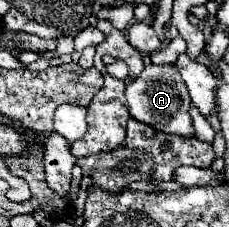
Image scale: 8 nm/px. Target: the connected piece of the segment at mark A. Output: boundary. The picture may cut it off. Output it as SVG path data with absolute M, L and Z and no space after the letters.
M164 65L164 67L144 67L144 71L126 87L126 99L130 107L130 115L136 117L138 121L144 121L158 131L172 133L172 135L182 135L182 137L192 137L192 119L188 115L190 107L190 95L180 79L180 73L176 71L174 65Z

